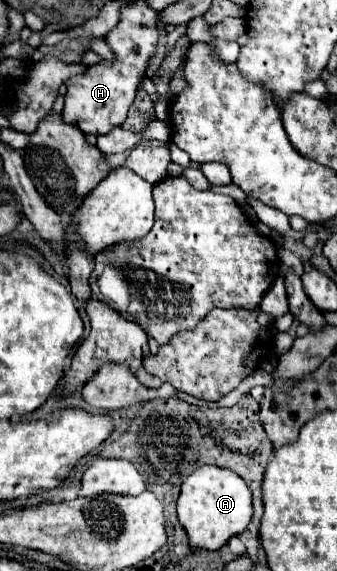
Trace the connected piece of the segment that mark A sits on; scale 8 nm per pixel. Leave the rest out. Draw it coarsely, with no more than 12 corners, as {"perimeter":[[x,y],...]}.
{"perimeter":[[215,465],[181,485],[177,515],[189,543],[217,551],[243,533],[247,483]]}

